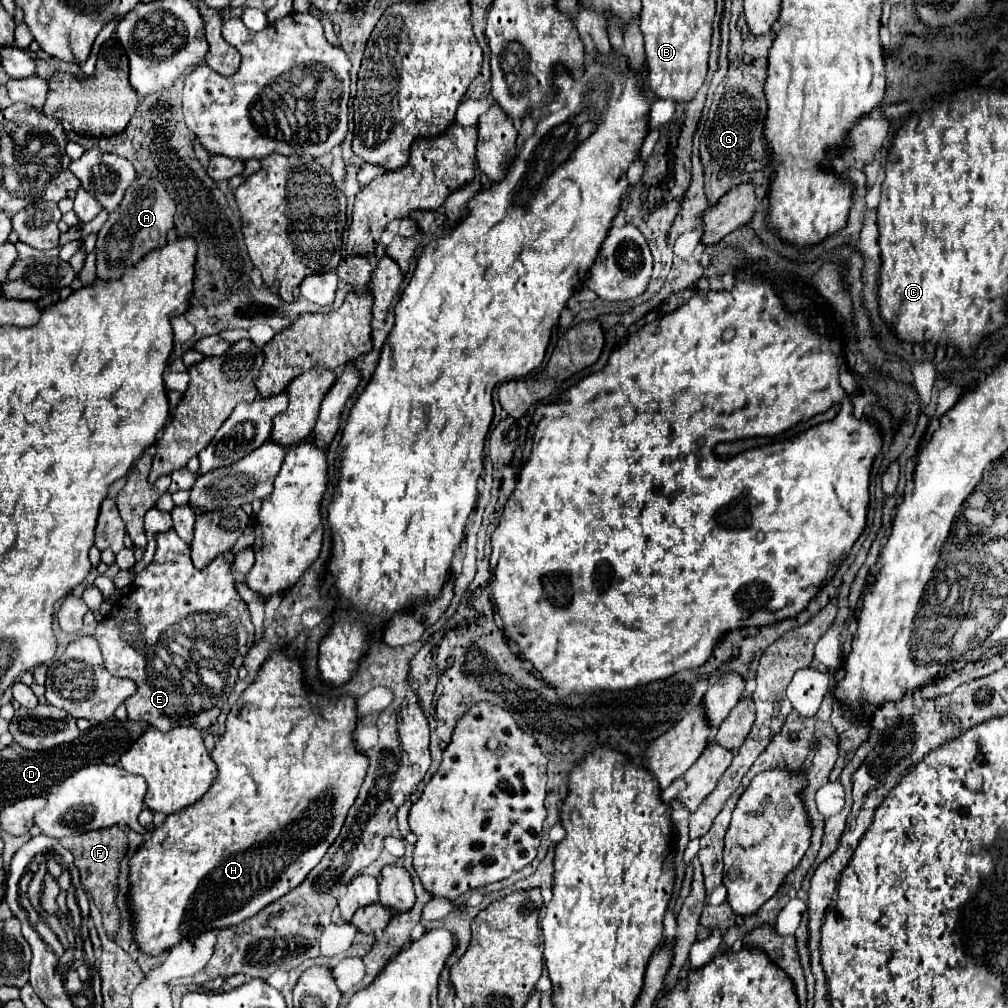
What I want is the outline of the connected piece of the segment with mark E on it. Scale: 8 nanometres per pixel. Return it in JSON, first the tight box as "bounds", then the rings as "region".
{"bounds":[94,530,254,732],"region":[[[174,530],[156,534],[156,544],[158,548],[154,560],[136,576],[134,590],[120,596],[110,614],[98,622],[94,636],[102,650],[106,670],[112,676],[130,678],[138,684],[138,692],[124,702],[130,720],[148,722],[162,732],[168,732],[174,726],[208,730],[212,724],[216,724],[220,710],[234,688],[238,670],[242,668],[248,650],[254,646],[254,626],[250,612],[234,586],[234,552],[218,556],[206,574],[194,568],[188,546]]]}

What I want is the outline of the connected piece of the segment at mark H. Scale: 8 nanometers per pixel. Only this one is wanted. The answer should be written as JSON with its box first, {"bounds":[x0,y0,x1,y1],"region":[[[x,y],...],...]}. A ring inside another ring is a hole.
{"bounds":[130,644,368,954],"region":[[[282,644],[272,650],[268,660],[262,664],[256,680],[252,686],[242,694],[244,706],[236,714],[238,722],[226,722],[226,732],[216,742],[216,748],[212,750],[212,760],[218,766],[218,780],[214,782],[214,788],[198,800],[198,804],[192,804],[190,808],[184,808],[182,812],[176,812],[174,816],[166,816],[164,824],[154,828],[150,838],[140,846],[140,850],[130,858],[130,908],[134,912],[136,928],[134,938],[140,948],[144,948],[146,954],[160,954],[172,946],[176,946],[182,938],[192,938],[198,932],[206,932],[212,928],[228,928],[244,922],[246,918],[258,914],[264,906],[272,904],[274,900],[282,898],[290,890],[294,890],[298,884],[304,882],[308,872],[322,860],[330,844],[334,842],[334,830],[340,832],[344,826],[346,814],[350,806],[356,800],[356,792],[360,790],[366,772],[368,772],[368,758],[364,752],[358,750],[354,742],[354,730],[358,726],[358,710],[356,710],[356,698],[354,696],[338,696],[330,698],[324,694],[310,694],[304,684],[304,664],[302,656],[294,654],[288,656],[288,646]]]}

